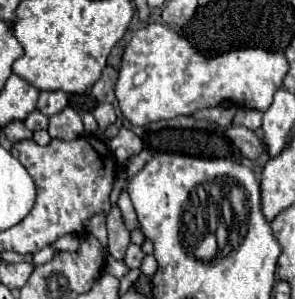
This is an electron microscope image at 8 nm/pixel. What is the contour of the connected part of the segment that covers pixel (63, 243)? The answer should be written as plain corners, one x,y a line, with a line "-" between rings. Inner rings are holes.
68,234
54,242
51,247
54,247
58,251
74,252
78,250
79,245
79,237
74,234

